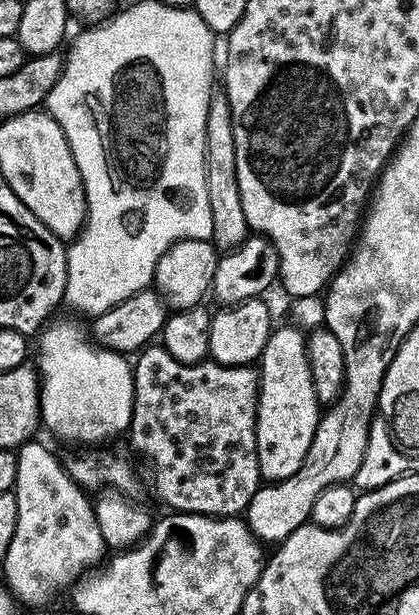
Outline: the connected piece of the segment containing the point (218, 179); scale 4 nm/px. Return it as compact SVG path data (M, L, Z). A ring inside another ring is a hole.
M213 91L210 95L206 132L205 179L208 183L209 207L212 210L211 241L219 251L231 251L243 243L250 229L240 204L239 181L236 180L235 137L232 136L231 110L226 93Z

